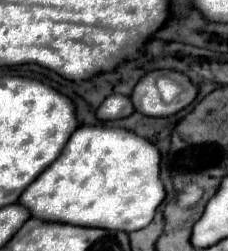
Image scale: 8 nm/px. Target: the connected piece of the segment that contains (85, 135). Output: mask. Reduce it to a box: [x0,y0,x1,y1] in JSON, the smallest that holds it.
[19,126,165,232]

